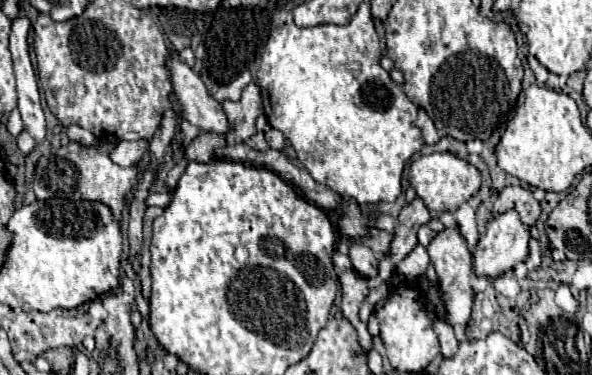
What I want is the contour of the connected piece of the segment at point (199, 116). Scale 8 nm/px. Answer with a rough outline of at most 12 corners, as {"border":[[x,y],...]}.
{"border":[[169,56],[183,118],[203,132],[227,134],[229,120],[199,74]]}

